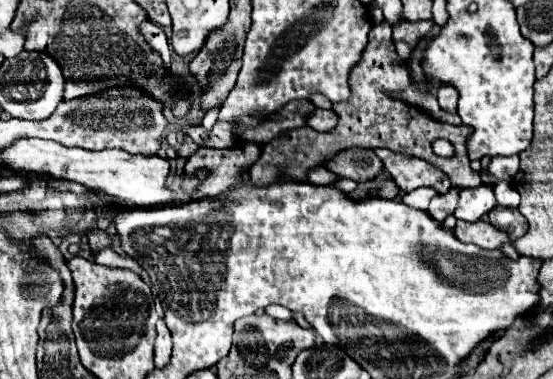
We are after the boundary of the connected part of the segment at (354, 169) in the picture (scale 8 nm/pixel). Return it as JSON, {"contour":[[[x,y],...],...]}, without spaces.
{"contour":[[[348,148],[348,150],[338,152],[336,156],[330,156],[324,168],[328,168],[332,174],[340,178],[366,182],[366,180],[372,180],[382,170],[382,162],[372,150]]]}

